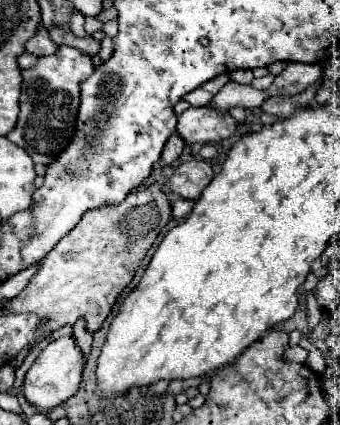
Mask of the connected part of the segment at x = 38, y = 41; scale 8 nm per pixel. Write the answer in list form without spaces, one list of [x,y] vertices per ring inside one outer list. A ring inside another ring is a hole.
[[[40,26],[38,32],[34,34],[34,38],[28,40],[26,50],[28,50],[30,54],[36,54],[36,56],[48,56],[48,54],[56,54],[58,44],[50,38],[48,30],[46,30],[44,26]]]

